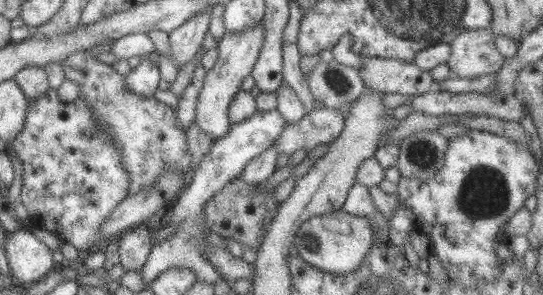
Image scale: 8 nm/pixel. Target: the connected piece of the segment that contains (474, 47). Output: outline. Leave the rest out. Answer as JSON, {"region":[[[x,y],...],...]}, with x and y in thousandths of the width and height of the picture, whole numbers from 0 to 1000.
{"region":[[[901,95],[858,98],[845,112],[827,156],[831,159],[831,183],[823,220],[838,261],[866,268],[867,261],[915,247],[930,210],[926,186],[915,163],[912,125]]]}

